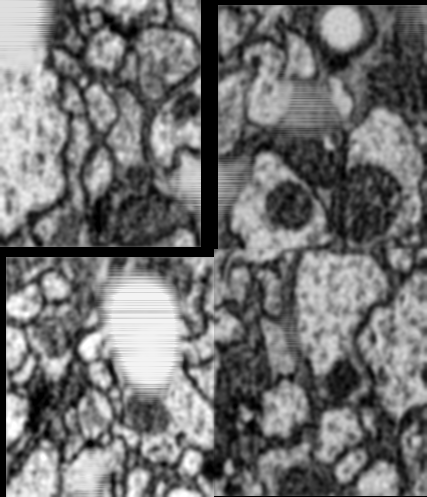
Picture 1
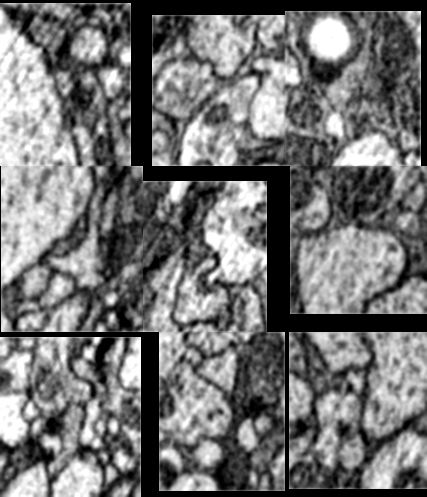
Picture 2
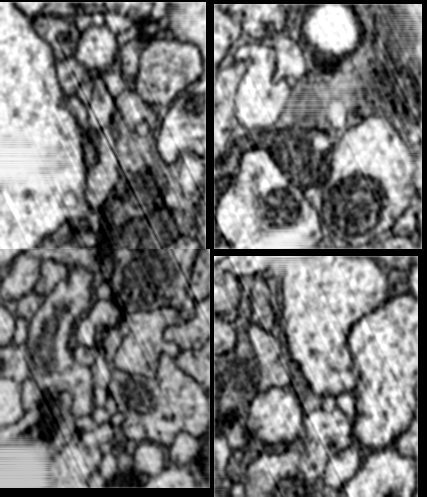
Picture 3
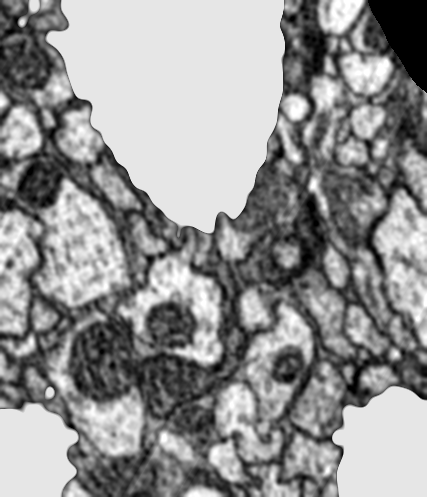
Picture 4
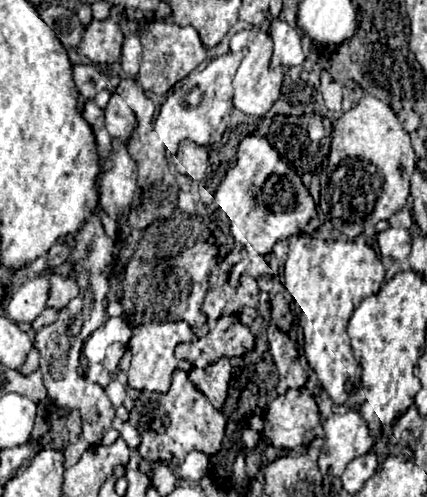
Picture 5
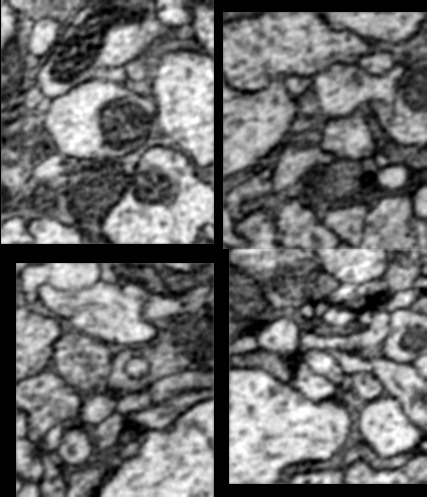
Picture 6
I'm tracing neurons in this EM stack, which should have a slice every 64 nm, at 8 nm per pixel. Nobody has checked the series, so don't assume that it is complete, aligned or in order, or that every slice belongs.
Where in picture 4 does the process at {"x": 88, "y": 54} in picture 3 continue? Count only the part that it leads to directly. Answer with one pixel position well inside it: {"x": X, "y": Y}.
{"x": 375, "y": 384}

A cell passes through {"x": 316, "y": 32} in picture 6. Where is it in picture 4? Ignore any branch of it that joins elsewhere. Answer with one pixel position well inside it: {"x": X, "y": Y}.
{"x": 1, "y": 241}

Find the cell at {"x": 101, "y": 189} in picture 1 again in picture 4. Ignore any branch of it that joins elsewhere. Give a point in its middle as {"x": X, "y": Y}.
{"x": 337, "y": 273}

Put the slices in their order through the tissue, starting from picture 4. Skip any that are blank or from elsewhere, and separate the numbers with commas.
4, 1, 5, 3, 2, 6

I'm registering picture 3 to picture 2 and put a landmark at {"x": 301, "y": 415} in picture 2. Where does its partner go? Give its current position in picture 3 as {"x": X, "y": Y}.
{"x": 287, "y": 430}

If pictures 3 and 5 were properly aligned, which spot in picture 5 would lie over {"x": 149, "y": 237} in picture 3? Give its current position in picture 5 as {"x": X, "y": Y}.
{"x": 165, "y": 245}

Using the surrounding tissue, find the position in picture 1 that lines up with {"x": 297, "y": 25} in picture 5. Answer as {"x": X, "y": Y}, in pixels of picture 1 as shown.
{"x": 309, "y": 39}

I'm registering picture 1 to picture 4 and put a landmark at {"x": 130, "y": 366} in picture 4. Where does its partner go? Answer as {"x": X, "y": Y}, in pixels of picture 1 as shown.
{"x": 344, "y": 184}

